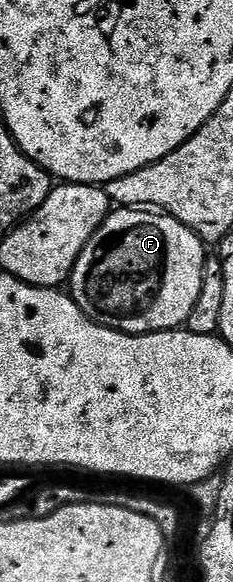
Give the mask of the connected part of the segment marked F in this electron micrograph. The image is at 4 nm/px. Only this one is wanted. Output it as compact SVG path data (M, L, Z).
M117 208L100 224L72 269L70 296L87 317L123 333L181 328L202 291L204 249L199 235L167 213Z

